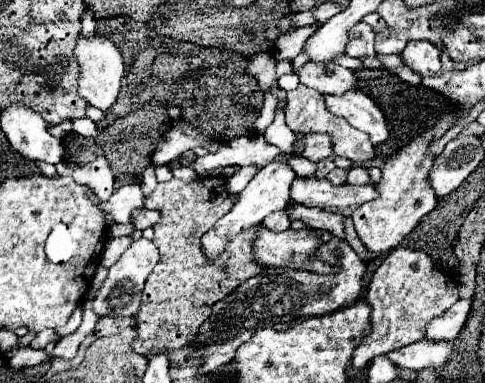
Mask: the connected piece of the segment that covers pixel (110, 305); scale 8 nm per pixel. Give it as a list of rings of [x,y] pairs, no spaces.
[[[146,238],[134,240],[130,248],[118,258],[118,262],[108,270],[108,278],[104,280],[98,296],[92,302],[94,312],[98,316],[124,316],[124,318],[134,316],[140,308],[140,296],[142,296],[144,282],[156,264],[158,264],[158,248]]]

